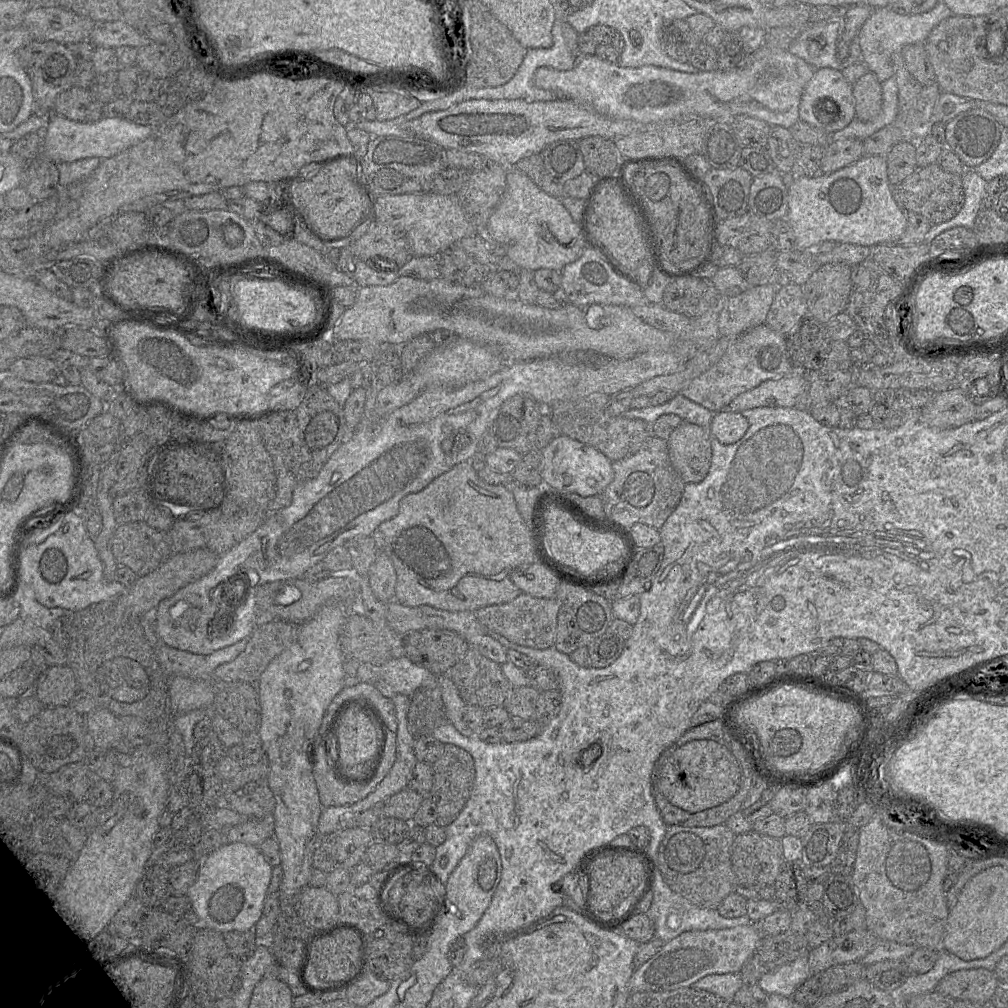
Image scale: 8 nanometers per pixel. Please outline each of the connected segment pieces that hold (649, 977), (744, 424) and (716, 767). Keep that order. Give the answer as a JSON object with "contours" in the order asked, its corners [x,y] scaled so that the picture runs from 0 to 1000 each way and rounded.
{"contours":[[[[748,915],[715,923],[678,925],[660,936],[653,945],[630,961],[624,974],[624,982],[626,985],[665,983],[686,979],[702,967],[733,965],[756,931],[757,928]]],[[[718,406],[708,409],[703,427],[716,440],[728,440],[740,431],[743,418],[735,409]]],[[[688,734],[673,741],[659,756],[654,786],[668,799],[689,808],[724,794],[734,781],[734,761],[718,739],[707,734]]]]}

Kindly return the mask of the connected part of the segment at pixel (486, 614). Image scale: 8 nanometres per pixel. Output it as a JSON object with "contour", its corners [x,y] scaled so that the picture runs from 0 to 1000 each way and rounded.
{"contour":[[[517,587],[506,597],[487,600],[470,606],[474,616],[489,627],[506,636],[523,642],[541,644],[550,641],[555,597],[550,593],[535,593]]]}

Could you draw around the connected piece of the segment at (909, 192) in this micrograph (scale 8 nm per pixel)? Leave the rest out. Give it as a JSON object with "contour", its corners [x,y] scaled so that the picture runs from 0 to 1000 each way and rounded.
{"contour":[[[930,162],[909,170],[896,181],[886,186],[889,201],[900,211],[900,225],[890,242],[908,243],[918,239],[925,223],[946,216],[956,203],[954,174],[936,169]]]}

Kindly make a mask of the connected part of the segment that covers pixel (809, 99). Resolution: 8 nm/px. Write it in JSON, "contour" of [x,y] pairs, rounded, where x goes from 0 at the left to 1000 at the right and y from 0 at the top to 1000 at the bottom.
{"contour":[[[810,68],[807,76],[800,83],[794,98],[794,119],[821,133],[826,133],[838,127],[848,116],[846,84],[837,77],[832,69]]]}

